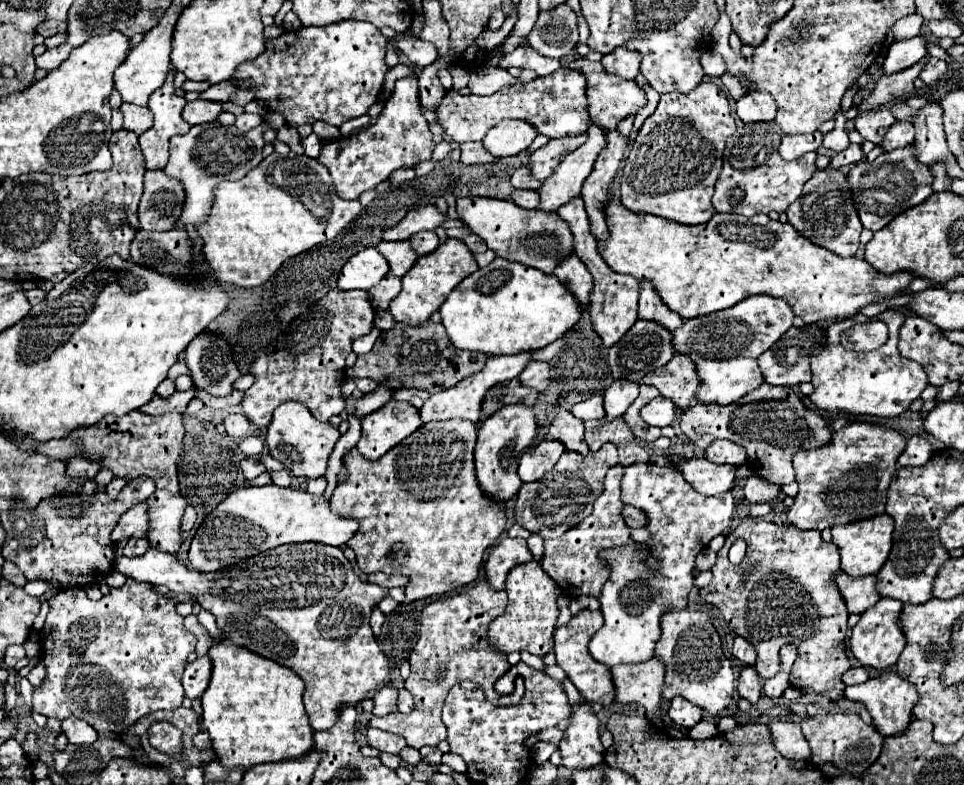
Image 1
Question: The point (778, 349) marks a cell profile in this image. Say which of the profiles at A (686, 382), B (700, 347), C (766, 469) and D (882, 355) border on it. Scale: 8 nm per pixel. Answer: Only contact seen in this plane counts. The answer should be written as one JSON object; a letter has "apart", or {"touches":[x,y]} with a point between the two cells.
{"A":"apart","B":{"touches":[765,352]},"C":{"touches":[771,384]},"D":{"touches":[817,354]}}

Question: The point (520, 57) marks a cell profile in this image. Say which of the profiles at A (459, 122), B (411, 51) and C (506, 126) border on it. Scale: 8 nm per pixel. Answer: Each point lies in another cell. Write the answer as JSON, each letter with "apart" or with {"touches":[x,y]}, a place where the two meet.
{"A":{"touches":[550,73]},"B":"apart","C":"apart"}

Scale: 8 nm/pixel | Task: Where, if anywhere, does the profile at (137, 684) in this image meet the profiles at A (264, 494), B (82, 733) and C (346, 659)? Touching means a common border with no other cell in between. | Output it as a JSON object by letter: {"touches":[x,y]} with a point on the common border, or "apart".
{"A":"apart","B":{"touches":[83,721]},"C":{"touches":[141,581]}}

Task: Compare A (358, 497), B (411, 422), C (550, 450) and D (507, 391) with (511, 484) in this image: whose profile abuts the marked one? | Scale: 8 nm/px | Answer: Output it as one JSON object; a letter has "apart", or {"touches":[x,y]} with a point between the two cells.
{"A":{"touches":[477,480]},"B":"apart","C":{"touches":[517,466]},"D":{"touches":[507,405]}}

